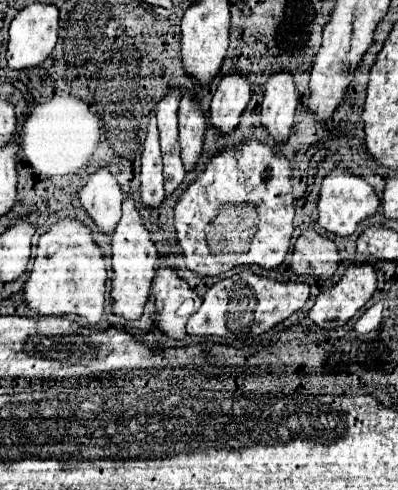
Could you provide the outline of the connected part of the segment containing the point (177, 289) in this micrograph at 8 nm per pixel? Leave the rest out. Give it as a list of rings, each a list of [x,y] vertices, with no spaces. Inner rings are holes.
[[[167,255],[161,257],[161,267],[157,267],[157,275],[151,283],[151,293],[157,305],[157,321],[163,333],[173,339],[183,339],[187,319],[203,301],[173,267],[165,265],[165,259]]]

